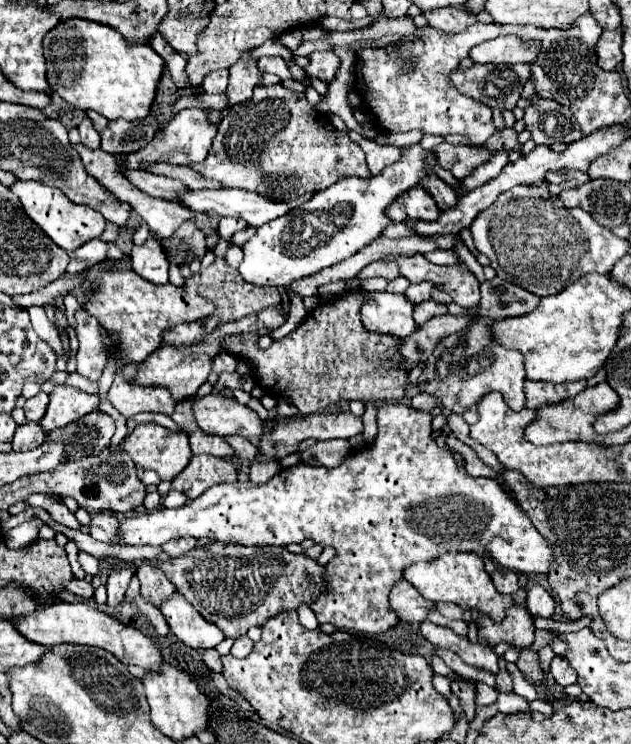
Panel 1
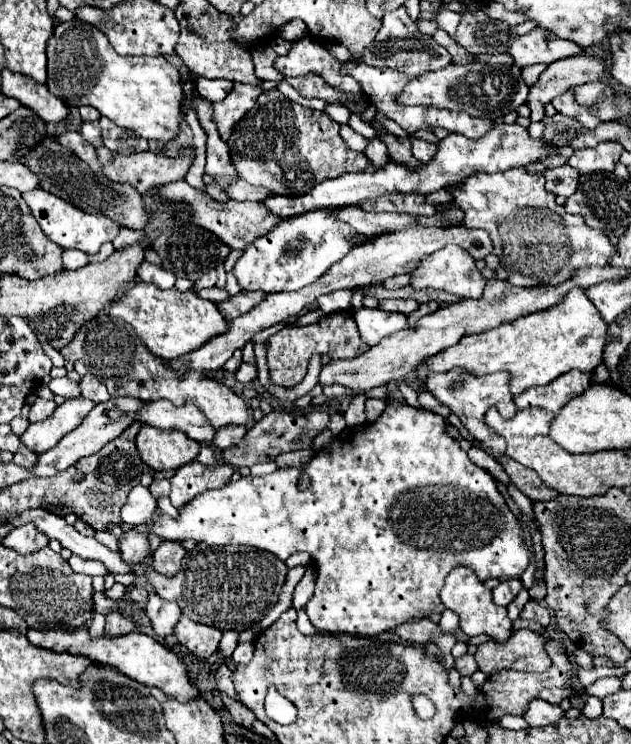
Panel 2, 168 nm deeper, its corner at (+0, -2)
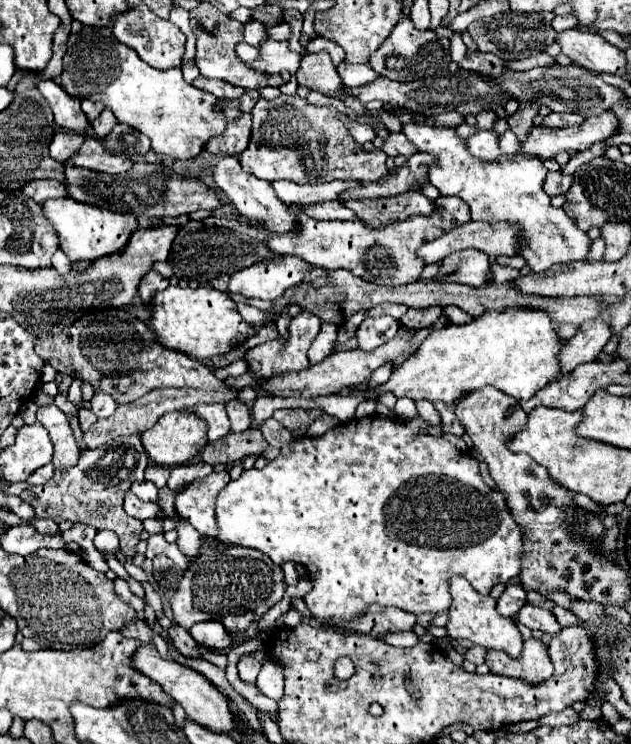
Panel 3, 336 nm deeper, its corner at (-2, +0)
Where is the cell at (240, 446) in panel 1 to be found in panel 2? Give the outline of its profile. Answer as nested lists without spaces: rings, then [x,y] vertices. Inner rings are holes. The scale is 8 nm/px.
[[[225,425],[215,433],[213,445],[217,449],[227,449],[227,447],[235,447],[243,437],[245,437],[247,429],[241,425]]]

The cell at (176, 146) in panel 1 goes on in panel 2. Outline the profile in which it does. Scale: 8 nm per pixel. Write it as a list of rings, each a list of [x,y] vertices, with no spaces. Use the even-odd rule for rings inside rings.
[[[101,147],[97,149],[97,157],[101,161],[103,173],[109,179],[123,181],[123,183],[127,181],[135,185],[139,193],[145,193],[153,185],[165,185],[183,179],[189,165],[193,163],[193,151],[187,151],[183,157],[169,159],[165,155],[157,155],[151,151],[117,155]]]

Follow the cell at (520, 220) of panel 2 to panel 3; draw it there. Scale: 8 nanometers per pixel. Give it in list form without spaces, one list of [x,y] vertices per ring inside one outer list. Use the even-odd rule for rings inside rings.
[[[387,103],[385,111],[397,111],[403,123],[403,133],[417,145],[419,151],[431,153],[437,161],[431,165],[429,181],[439,189],[441,195],[455,195],[467,201],[471,207],[473,221],[485,223],[511,223],[519,225],[519,253],[531,267],[533,273],[547,271],[557,263],[585,261],[591,249],[591,239],[581,231],[563,209],[551,205],[551,197],[543,191],[543,181],[547,175],[541,159],[527,159],[523,155],[503,157],[499,163],[483,163],[473,159],[465,149],[465,139],[455,135],[455,129],[419,125],[413,121],[413,113]]]

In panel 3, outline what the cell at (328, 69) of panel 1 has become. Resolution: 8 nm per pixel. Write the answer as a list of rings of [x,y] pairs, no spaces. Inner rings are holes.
[[[267,39],[265,43],[259,45],[259,51],[261,51],[261,57],[257,61],[247,63],[247,65],[255,67],[257,71],[263,71],[263,73],[289,71],[293,75],[299,69],[299,63],[303,59],[301,53],[289,51],[289,43],[287,41]]]

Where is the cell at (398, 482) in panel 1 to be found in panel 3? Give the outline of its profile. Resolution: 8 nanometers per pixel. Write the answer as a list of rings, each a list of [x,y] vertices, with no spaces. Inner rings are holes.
[[[363,417],[353,419],[349,423],[341,423],[335,429],[327,431],[323,437],[297,437],[297,441],[289,447],[281,449],[281,455],[267,463],[265,469],[247,469],[237,481],[231,481],[215,499],[215,519],[217,519],[217,541],[227,545],[241,545],[251,547],[267,557],[271,557],[273,563],[283,565],[287,561],[303,563],[309,571],[309,579],[313,581],[313,591],[303,597],[307,609],[311,611],[311,621],[317,621],[319,625],[331,627],[337,623],[353,621],[365,615],[365,611],[371,605],[381,607],[399,607],[405,611],[411,611],[415,615],[421,613],[447,613],[449,609],[449,579],[451,575],[463,575],[467,581],[475,587],[475,591],[489,595],[491,587],[497,583],[507,583],[509,579],[517,577],[521,571],[521,557],[523,557],[523,541],[521,531],[515,525],[515,519],[511,517],[511,511],[505,503],[505,497],[487,487],[479,473],[479,461],[475,457],[463,455],[453,443],[449,443],[443,437],[435,437],[425,433],[429,423],[423,417],[411,417],[409,421],[397,419],[397,417]]]

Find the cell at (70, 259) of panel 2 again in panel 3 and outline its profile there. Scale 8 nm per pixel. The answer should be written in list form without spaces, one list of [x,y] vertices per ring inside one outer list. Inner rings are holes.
[[[61,249],[53,255],[53,267],[55,267],[59,273],[69,273],[69,271],[71,271],[71,261],[67,259],[67,255],[65,255]]]

